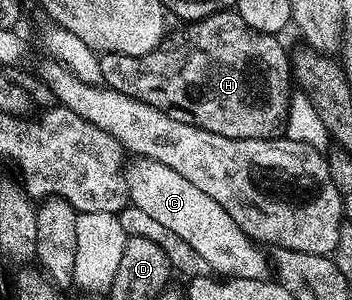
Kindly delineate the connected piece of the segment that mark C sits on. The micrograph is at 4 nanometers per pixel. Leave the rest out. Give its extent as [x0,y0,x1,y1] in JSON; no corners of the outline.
[126,157,272,279]

